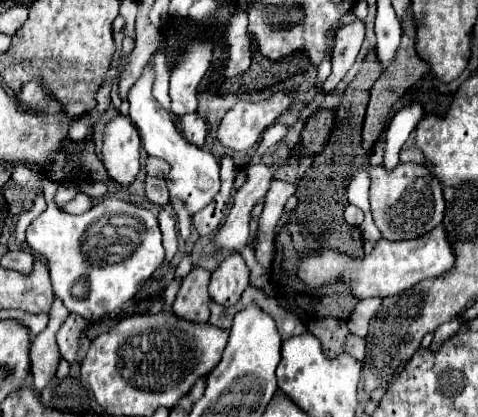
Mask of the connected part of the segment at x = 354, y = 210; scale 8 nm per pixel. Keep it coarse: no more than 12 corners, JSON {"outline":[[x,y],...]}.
{"outline":[[348,205],[344,219],[348,225],[362,225],[364,213]]}

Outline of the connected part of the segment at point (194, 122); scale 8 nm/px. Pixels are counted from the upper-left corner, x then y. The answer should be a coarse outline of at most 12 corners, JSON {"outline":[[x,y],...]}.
{"outline":[[196,113],[180,117],[184,137],[202,147],[208,133]]}

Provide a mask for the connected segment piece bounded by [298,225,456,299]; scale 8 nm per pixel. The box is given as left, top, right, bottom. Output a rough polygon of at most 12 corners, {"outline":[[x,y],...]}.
{"outline":[[444,231],[380,239],[364,259],[322,247],[302,255],[310,287],[342,277],[352,295],[388,297],[446,275],[454,247]]}

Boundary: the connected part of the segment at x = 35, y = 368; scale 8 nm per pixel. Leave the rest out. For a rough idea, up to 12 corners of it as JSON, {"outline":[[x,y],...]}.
{"outline":[[56,299],[48,327],[32,339],[32,379],[38,391],[56,377],[62,359],[56,333],[68,309]]}

